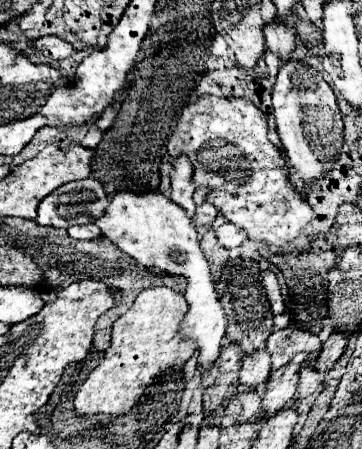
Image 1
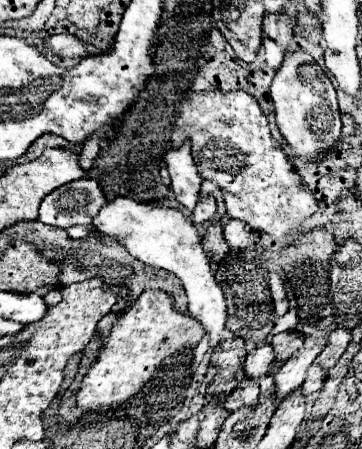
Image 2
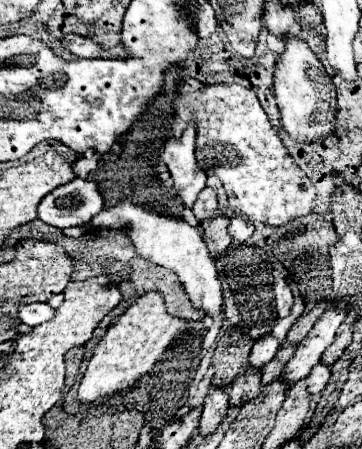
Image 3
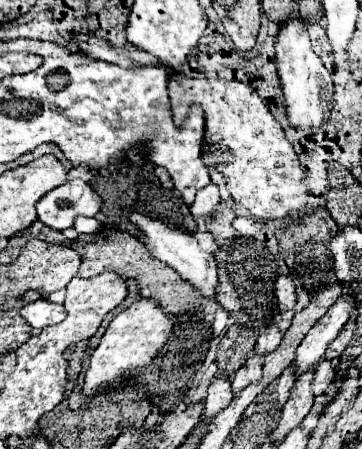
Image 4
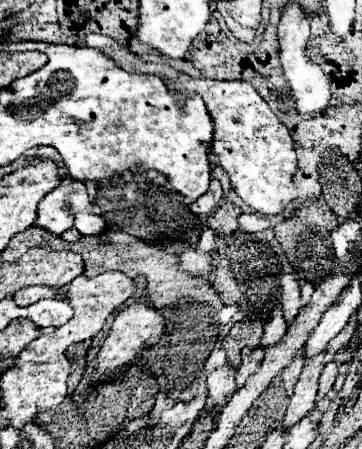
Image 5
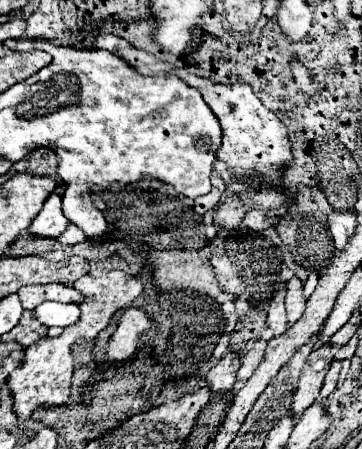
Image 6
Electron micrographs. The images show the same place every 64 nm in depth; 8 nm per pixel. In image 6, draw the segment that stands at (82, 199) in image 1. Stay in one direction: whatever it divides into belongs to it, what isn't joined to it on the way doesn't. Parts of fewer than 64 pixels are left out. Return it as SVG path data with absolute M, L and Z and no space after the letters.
M52 192L52 196L48 196L48 200L44 202L40 214L30 224L30 234L58 238L68 226L70 222L62 212L62 196L58 192Z

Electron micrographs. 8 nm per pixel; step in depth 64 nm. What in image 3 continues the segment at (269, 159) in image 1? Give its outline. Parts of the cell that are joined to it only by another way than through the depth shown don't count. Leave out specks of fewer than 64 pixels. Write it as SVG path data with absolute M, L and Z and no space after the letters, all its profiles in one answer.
M182 84L178 92L174 138L180 138L188 124L196 128L196 160L208 176L216 176L224 184L228 206L236 216L280 228L312 214L316 190L290 158L252 90L238 84L194 90L190 84Z

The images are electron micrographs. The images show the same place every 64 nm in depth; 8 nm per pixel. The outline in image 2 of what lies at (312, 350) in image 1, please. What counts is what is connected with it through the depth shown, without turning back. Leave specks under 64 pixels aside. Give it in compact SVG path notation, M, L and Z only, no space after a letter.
M286 330L286 332L274 334L270 338L270 344L274 348L276 362L282 364L284 360L288 360L288 356L292 356L292 352L296 352L296 348L300 348L300 344L304 344L304 336L306 334L300 334L296 330Z

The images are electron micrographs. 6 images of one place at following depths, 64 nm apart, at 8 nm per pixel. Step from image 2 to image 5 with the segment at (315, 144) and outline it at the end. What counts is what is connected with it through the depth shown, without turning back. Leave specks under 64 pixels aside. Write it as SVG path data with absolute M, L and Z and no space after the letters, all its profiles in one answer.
M290 2L282 10L282 18L278 24L278 42L280 42L280 64L286 82L290 84L290 94L296 102L296 114L298 116L316 116L324 112L330 100L330 80L324 74L322 66L312 62L312 58L306 56L306 46L308 46L308 36L310 36L310 24L300 10L296 2Z

